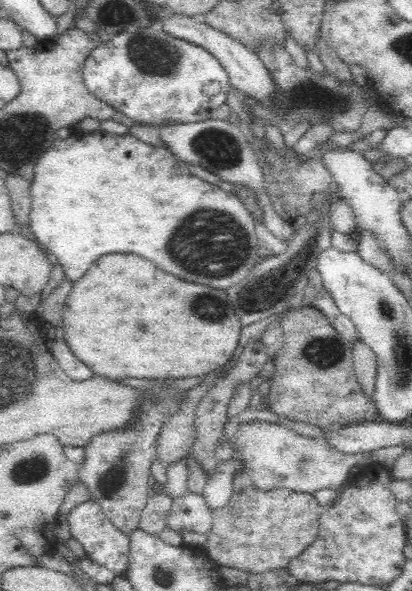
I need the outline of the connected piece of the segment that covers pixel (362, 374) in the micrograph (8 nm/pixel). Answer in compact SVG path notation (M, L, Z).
M357 338L353 342L352 356L357 383L359 383L365 395L373 398L377 377L376 355L367 344L361 341L361 338Z

